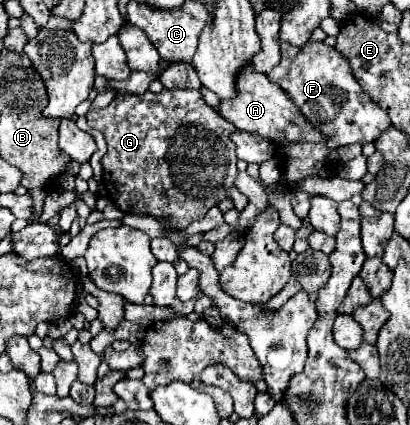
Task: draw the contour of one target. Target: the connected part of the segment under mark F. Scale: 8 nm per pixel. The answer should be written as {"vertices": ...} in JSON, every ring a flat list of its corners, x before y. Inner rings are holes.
{"vertices":[[308,41,298,53,296,47,282,43,282,61,268,73,272,81,276,81,300,107,300,111,312,121,314,127,330,135,330,149,352,145,352,143,370,143,380,137,382,131,390,127,390,117,376,105,368,93,352,77,352,67,342,53,336,53,334,47,326,43]]}

